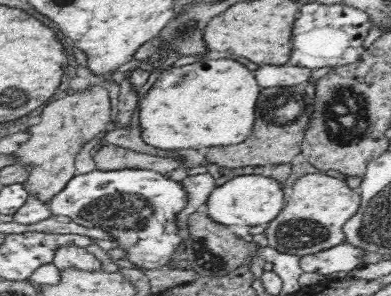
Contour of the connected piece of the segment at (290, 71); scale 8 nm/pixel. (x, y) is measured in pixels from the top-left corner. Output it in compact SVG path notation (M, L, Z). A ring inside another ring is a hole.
M286 64L285 66L259 66L254 74L257 74L257 82L263 88L295 87L307 84L311 71Z

